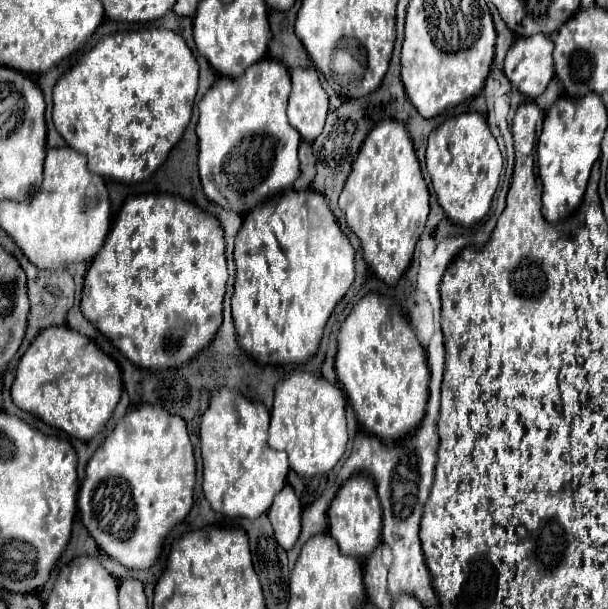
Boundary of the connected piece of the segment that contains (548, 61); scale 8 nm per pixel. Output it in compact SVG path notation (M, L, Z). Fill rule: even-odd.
M536 33L532 37L518 37L510 47L504 73L512 87L526 97L538 97L554 77L552 41L548 35Z

